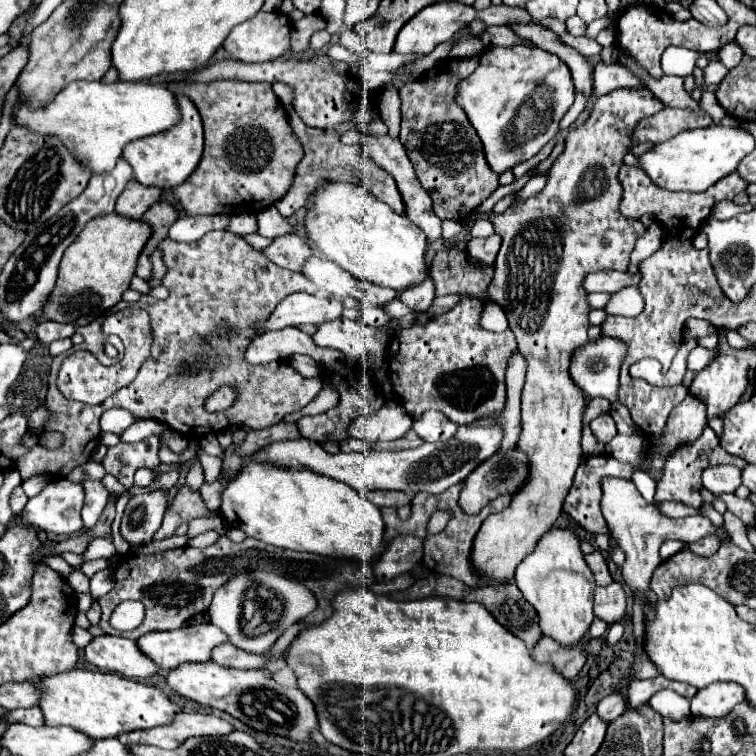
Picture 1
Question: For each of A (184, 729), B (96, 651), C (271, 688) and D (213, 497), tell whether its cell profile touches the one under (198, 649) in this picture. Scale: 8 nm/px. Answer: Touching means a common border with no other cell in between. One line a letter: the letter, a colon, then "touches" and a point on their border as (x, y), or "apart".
A: apart
B: touches (146, 656)
C: touches (185, 662)
D: apart

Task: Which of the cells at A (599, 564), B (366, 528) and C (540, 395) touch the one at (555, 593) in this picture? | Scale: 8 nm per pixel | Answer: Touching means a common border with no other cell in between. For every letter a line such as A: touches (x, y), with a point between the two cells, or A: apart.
A: touches (590, 570)
B: apart
C: touches (531, 552)

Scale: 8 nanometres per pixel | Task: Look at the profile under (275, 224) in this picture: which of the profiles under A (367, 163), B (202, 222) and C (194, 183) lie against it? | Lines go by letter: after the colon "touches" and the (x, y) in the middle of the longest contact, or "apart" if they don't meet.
A: touches (279, 211)
B: apart
C: touches (264, 209)

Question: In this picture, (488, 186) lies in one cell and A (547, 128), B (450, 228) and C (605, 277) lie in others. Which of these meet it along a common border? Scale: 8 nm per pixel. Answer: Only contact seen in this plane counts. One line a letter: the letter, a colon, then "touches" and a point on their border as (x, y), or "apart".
A: touches (469, 120)
B: touches (453, 220)
C: apart

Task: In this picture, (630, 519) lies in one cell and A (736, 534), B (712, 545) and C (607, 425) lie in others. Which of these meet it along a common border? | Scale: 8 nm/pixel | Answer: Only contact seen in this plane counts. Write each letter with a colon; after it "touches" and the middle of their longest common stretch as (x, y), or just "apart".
A: touches (727, 532)
B: touches (706, 536)
C: apart

